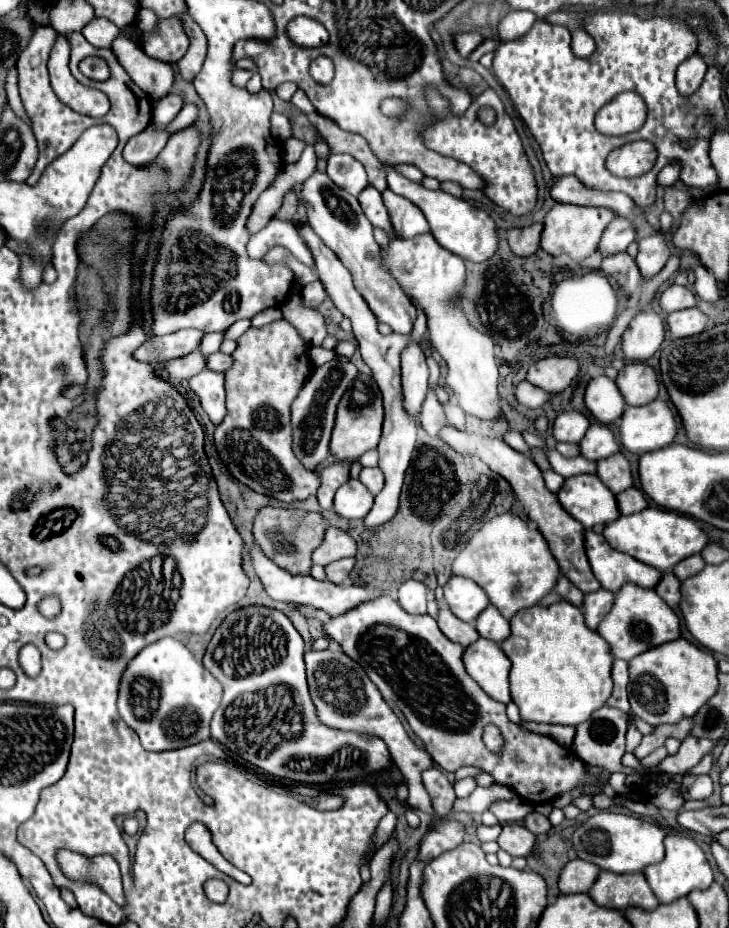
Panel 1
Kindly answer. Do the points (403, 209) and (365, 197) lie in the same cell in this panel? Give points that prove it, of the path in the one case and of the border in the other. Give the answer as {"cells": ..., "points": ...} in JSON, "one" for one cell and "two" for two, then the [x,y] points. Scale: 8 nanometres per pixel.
{"cells":"two","points":[[381,192],[381,198],[384,202],[385,210],[387,210],[389,215],[390,231]]}

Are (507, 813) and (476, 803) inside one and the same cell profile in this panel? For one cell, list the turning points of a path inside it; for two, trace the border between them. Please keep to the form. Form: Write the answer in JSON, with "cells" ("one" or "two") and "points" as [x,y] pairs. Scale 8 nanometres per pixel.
{"cells":"two","points":[[489,810],[490,805],[492,805],[492,803],[496,803],[496,801],[510,801],[510,799],[514,799],[514,797],[516,797],[517,795]]}

